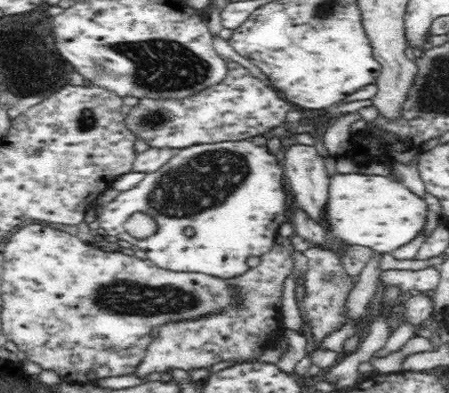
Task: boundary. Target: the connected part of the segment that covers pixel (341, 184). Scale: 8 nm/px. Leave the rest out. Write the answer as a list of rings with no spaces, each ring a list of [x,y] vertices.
[[[334,174],[329,184],[329,218],[337,226],[339,238],[345,244],[367,246],[379,254],[391,254],[393,250],[409,244],[425,226],[427,204],[417,194],[409,192],[402,182],[391,177],[369,174]]]

